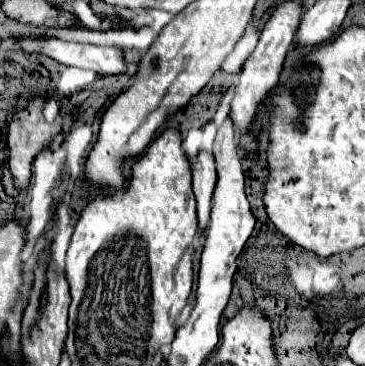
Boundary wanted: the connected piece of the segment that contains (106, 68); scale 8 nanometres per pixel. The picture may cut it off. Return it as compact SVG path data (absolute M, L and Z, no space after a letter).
M27 37L21 43L21 49L27 53L45 53L59 61L61 65L75 65L81 69L91 69L99 75L123 73L125 71L125 57L113 45L87 45L87 43L73 43L63 39L47 39L37 41Z

